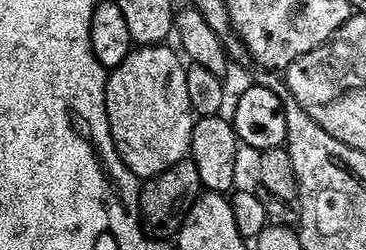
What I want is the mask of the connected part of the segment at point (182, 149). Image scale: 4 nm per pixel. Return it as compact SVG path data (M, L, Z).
M172 46L137 47L129 54L128 60L108 77L108 121L112 127L112 140L124 164L144 182L170 170L170 166L178 166L178 162L189 159L198 119L190 98L189 65L179 51L176 53L168 47Z

